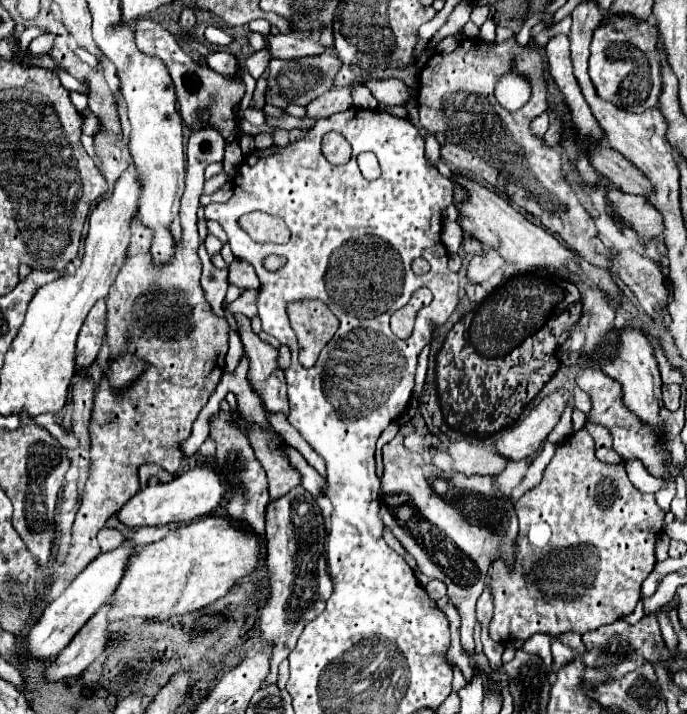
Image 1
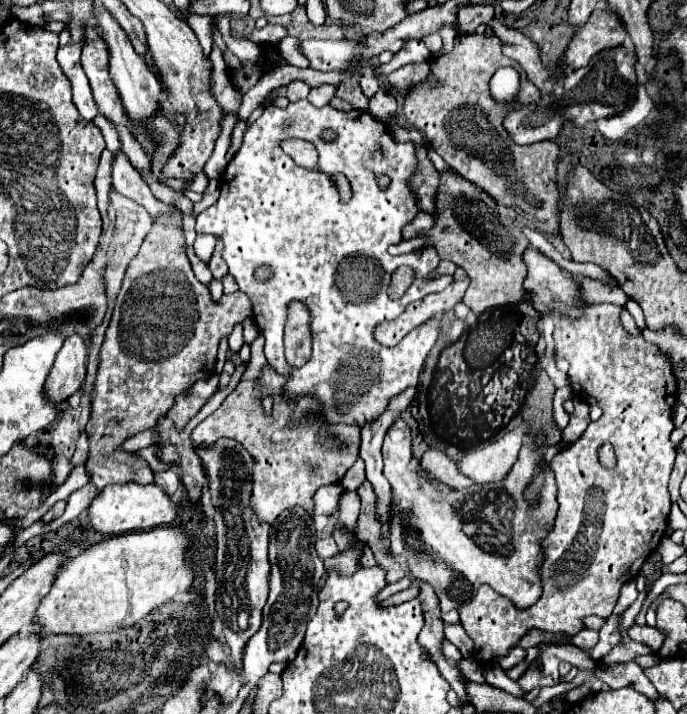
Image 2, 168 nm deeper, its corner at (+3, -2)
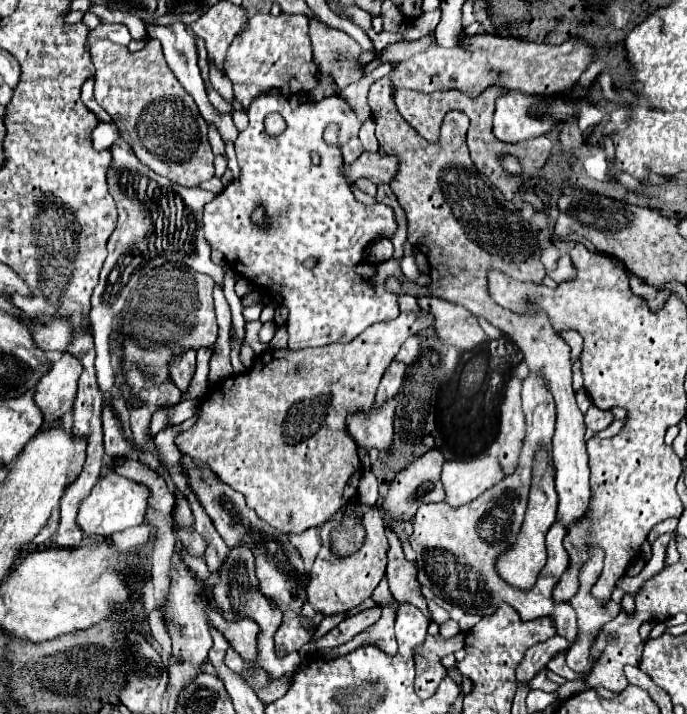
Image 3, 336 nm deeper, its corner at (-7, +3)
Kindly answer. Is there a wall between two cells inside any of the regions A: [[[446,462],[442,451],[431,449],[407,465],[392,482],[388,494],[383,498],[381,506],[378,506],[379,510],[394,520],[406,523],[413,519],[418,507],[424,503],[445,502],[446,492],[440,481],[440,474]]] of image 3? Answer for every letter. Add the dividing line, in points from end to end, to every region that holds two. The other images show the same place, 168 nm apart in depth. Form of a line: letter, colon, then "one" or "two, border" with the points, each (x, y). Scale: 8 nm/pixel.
A: one

